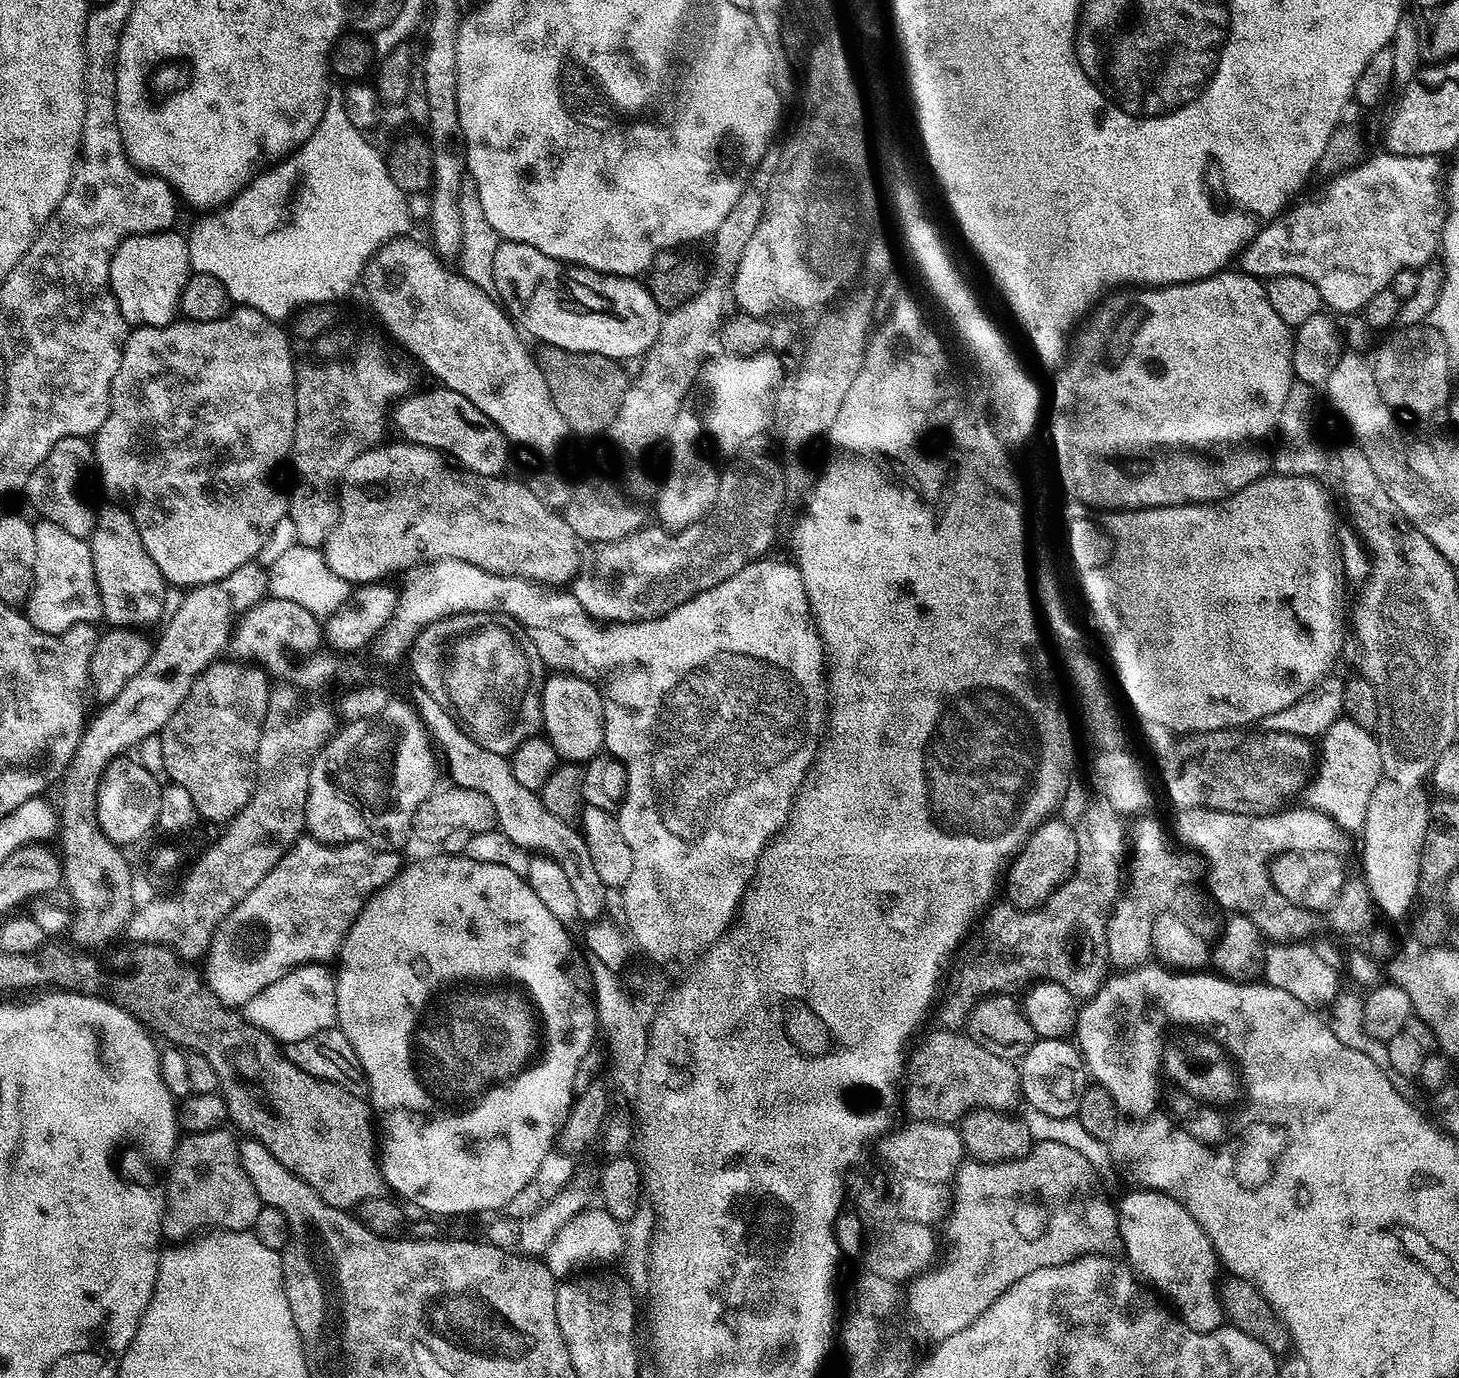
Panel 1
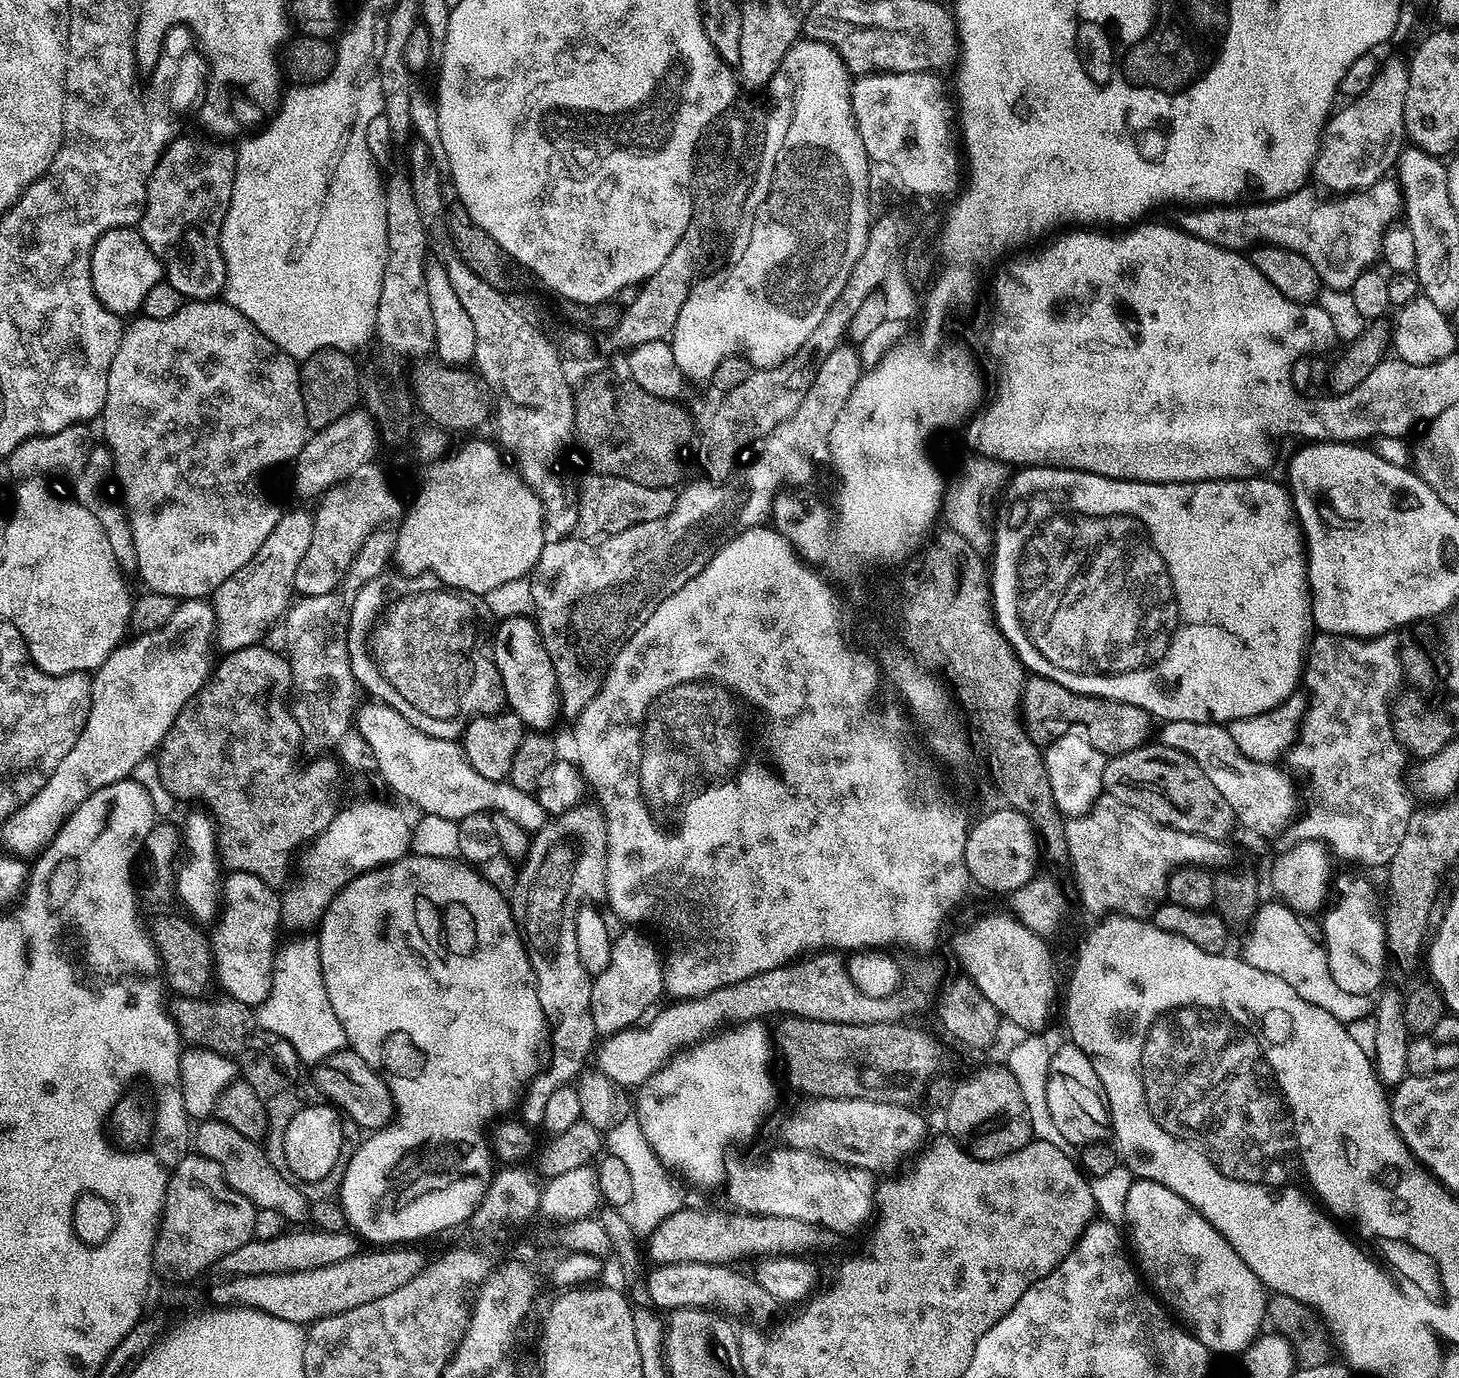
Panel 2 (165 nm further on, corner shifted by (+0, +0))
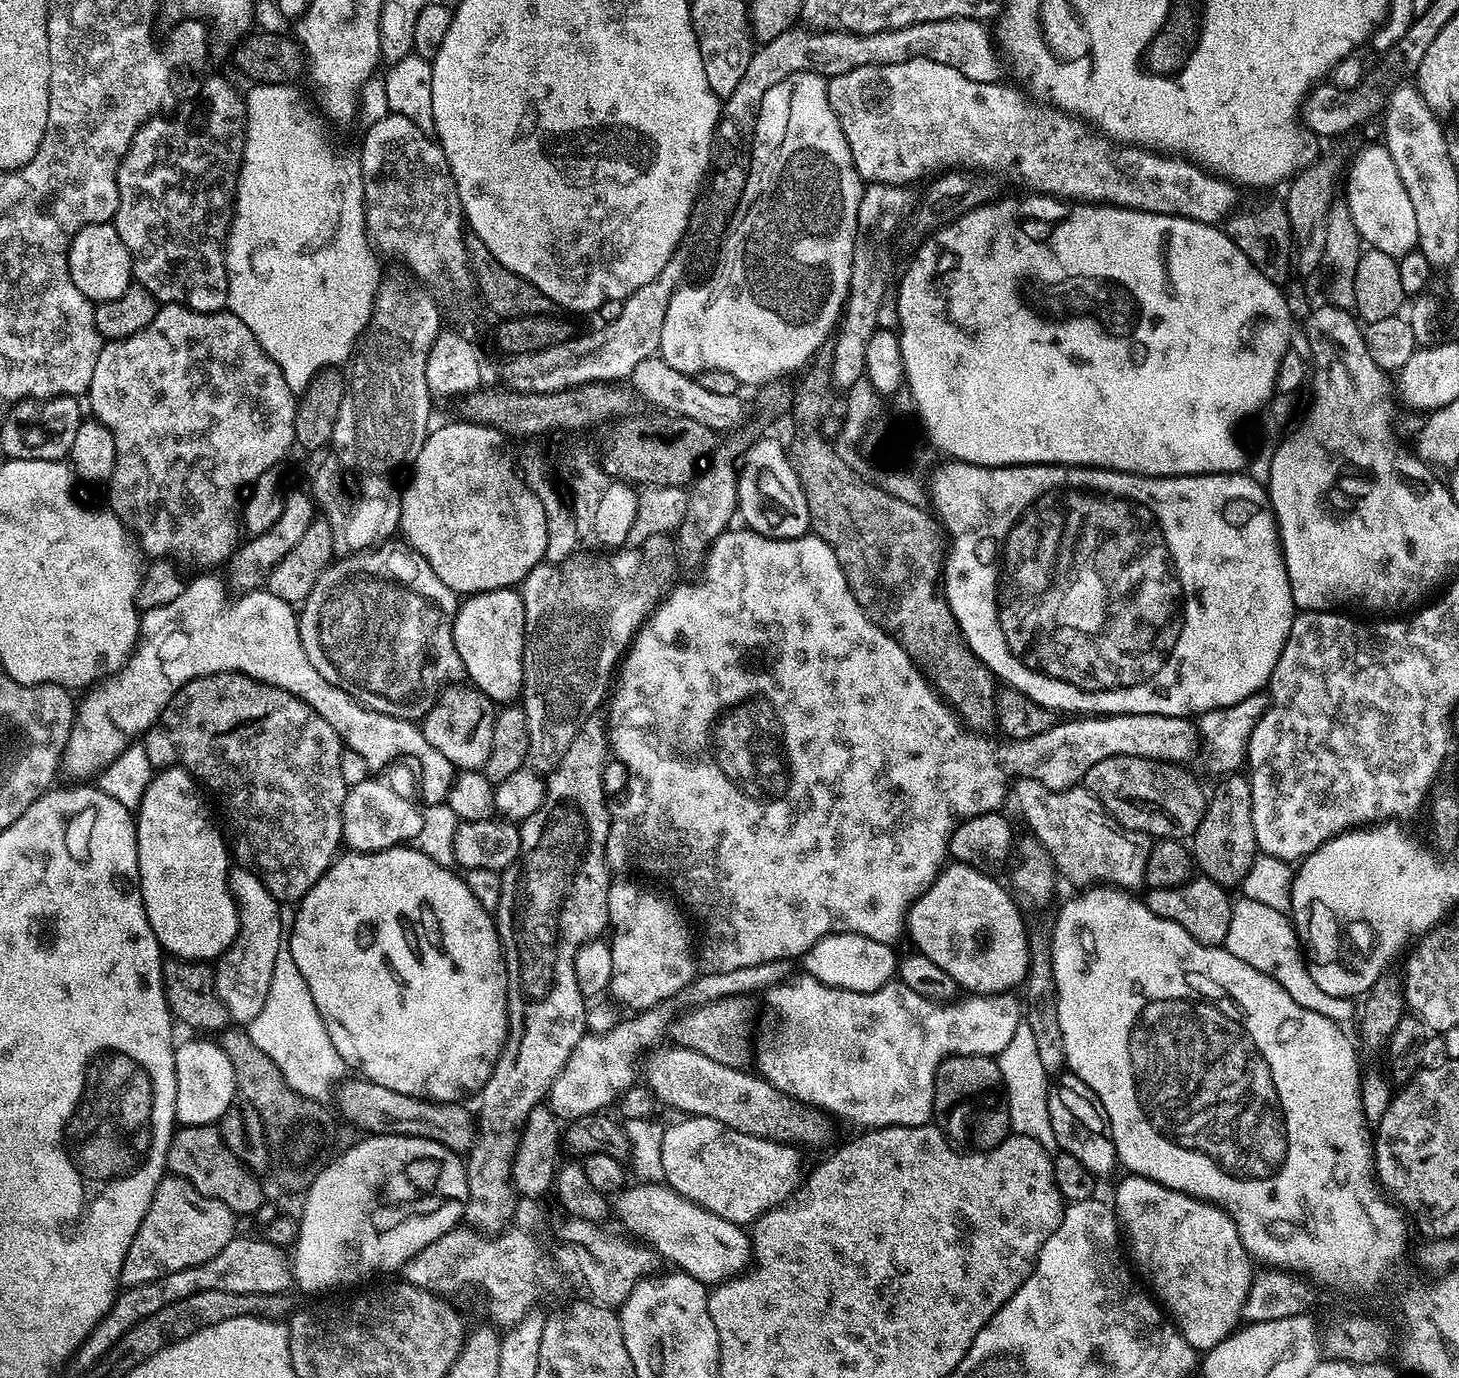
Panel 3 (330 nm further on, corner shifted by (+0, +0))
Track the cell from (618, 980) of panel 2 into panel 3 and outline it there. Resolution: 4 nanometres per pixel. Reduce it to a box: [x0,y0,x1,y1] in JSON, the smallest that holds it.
[606,880,698,1010]

